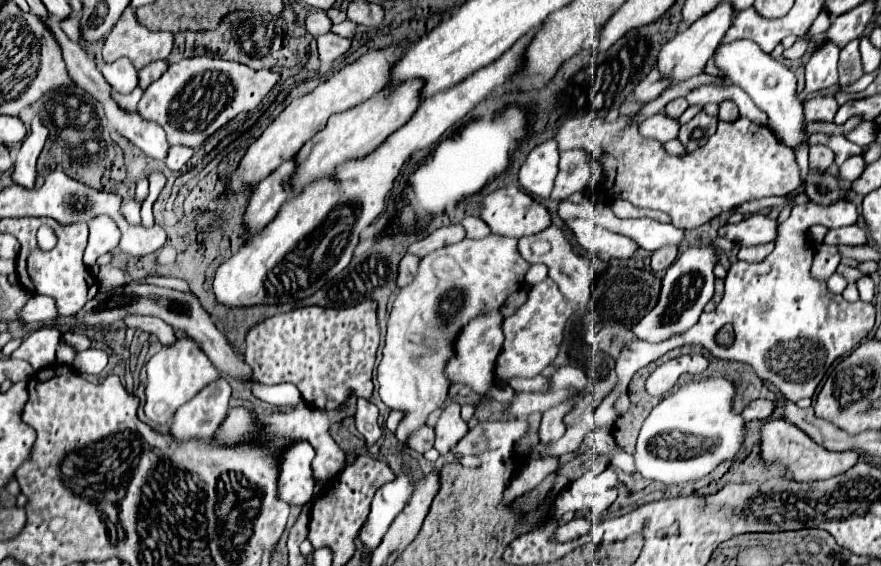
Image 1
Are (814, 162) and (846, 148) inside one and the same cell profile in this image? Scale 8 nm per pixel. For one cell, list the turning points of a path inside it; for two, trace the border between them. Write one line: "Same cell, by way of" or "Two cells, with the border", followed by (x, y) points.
Two cells, with the border (810, 145), (823, 144), (829, 147), (829, 149), (832, 149), (834, 153), (834, 164)

